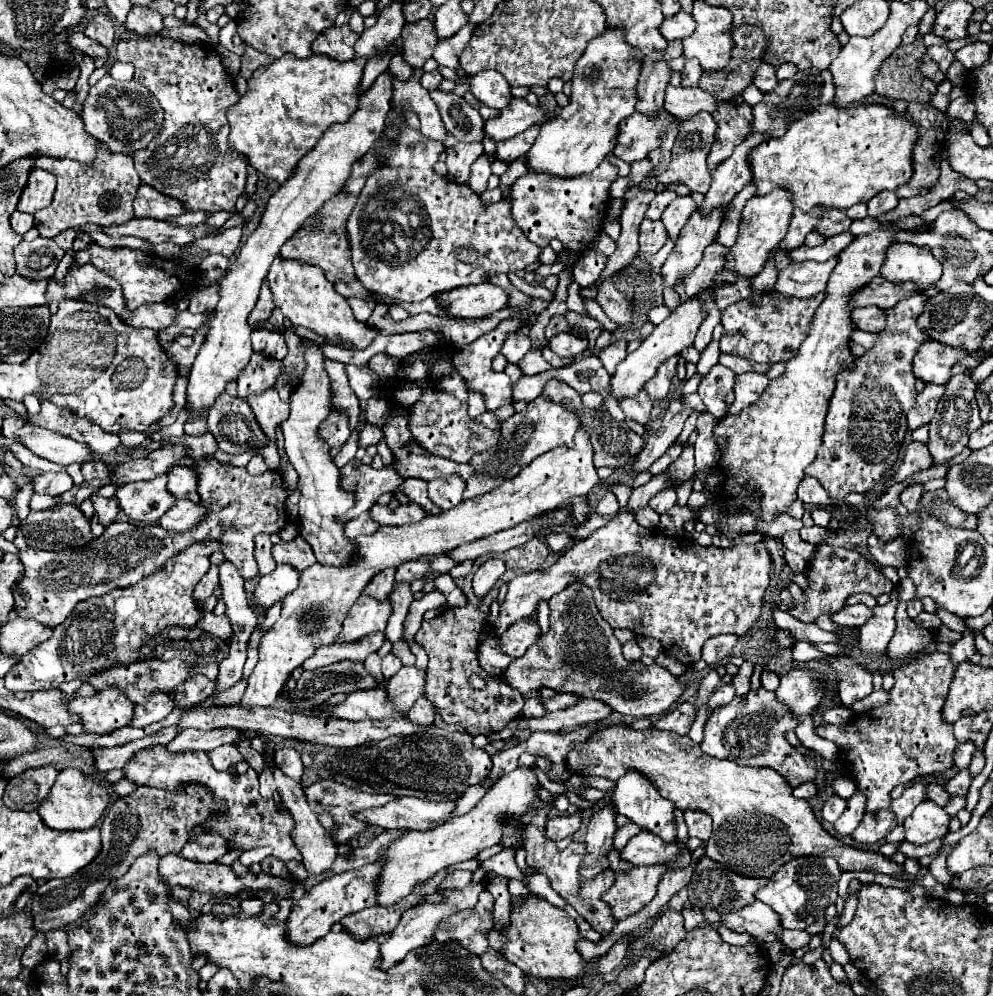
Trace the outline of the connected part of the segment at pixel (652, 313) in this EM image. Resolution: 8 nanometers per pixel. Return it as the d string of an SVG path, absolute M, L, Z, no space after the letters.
M665 305L655 306L649 310L647 318L651 323L658 325L664 319L666 319L666 317L668 317L671 312L672 310L669 307L666 307Z

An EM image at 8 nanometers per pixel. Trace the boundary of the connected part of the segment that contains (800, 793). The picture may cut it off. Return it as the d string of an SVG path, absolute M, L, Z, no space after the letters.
M804 783L804 785L800 785L800 787L794 789L794 795L796 795L796 797L802 797L802 799L814 797L814 795L818 795L818 793L820 793L820 789L818 789L816 783Z

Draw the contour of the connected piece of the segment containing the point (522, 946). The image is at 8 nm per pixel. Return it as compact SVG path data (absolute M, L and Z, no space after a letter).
M530 895L530 899L522 907L512 909L512 929L508 929L508 933L490 931L488 935L490 945L508 955L508 961L520 967L526 975L542 979L580 979L584 975L590 959L584 959L578 951L576 943L580 939L582 933L576 921L566 911L534 895Z

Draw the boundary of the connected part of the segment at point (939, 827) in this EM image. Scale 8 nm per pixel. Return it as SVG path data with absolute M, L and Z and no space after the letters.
M926 799L912 811L910 817L904 819L906 841L922 845L932 839L940 839L948 833L948 825L950 815L946 813L946 809Z

